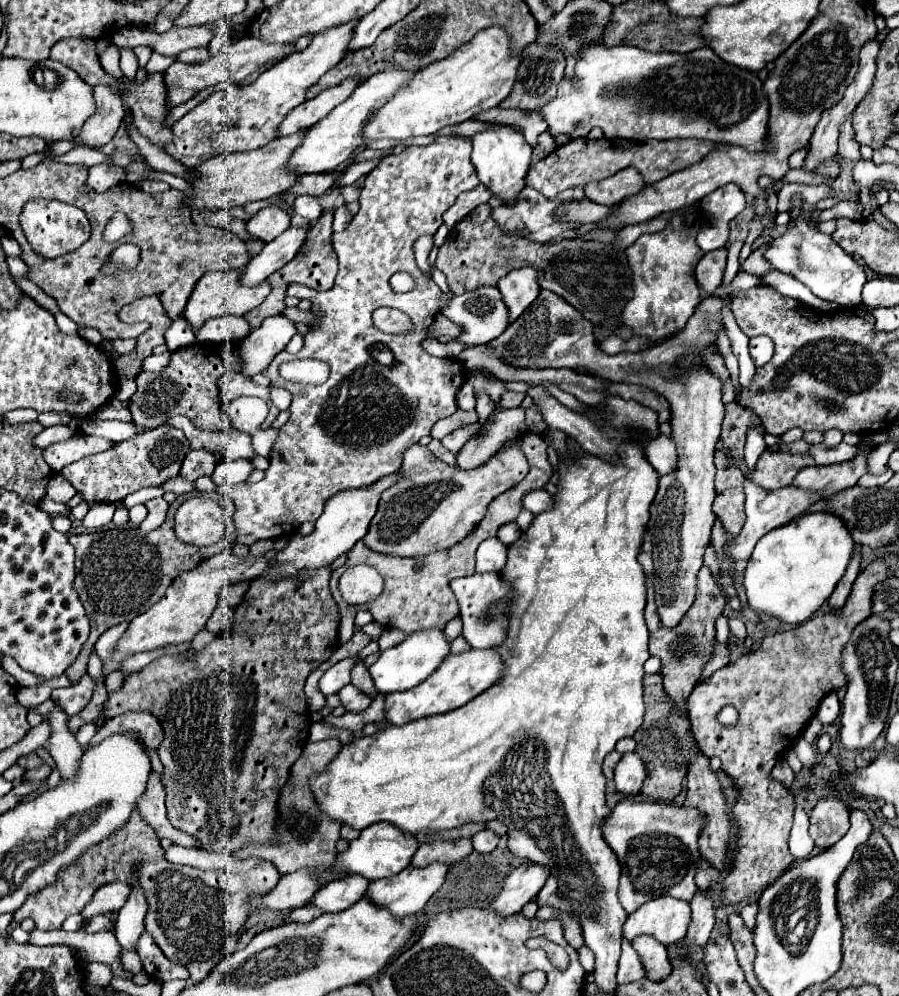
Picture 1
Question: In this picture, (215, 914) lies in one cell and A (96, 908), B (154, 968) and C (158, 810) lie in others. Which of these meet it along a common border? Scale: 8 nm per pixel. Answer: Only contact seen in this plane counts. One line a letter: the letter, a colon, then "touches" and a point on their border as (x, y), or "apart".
A: touches (100, 887)
B: touches (166, 955)
C: touches (147, 824)

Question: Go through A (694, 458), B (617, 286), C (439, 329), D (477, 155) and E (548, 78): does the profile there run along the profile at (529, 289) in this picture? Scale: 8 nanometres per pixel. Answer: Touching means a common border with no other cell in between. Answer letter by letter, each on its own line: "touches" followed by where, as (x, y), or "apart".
A: touches (526, 308)
B: touches (520, 268)
C: apart
D: apart
E: apart

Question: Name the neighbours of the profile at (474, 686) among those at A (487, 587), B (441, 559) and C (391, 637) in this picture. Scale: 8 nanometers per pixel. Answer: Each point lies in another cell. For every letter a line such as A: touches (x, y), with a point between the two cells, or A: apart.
A: touches (483, 648)
B: apart
C: apart

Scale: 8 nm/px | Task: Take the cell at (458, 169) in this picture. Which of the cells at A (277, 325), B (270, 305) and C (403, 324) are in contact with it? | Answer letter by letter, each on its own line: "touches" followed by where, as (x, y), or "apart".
A: touches (272, 360)
B: touches (314, 288)
C: touches (400, 311)

